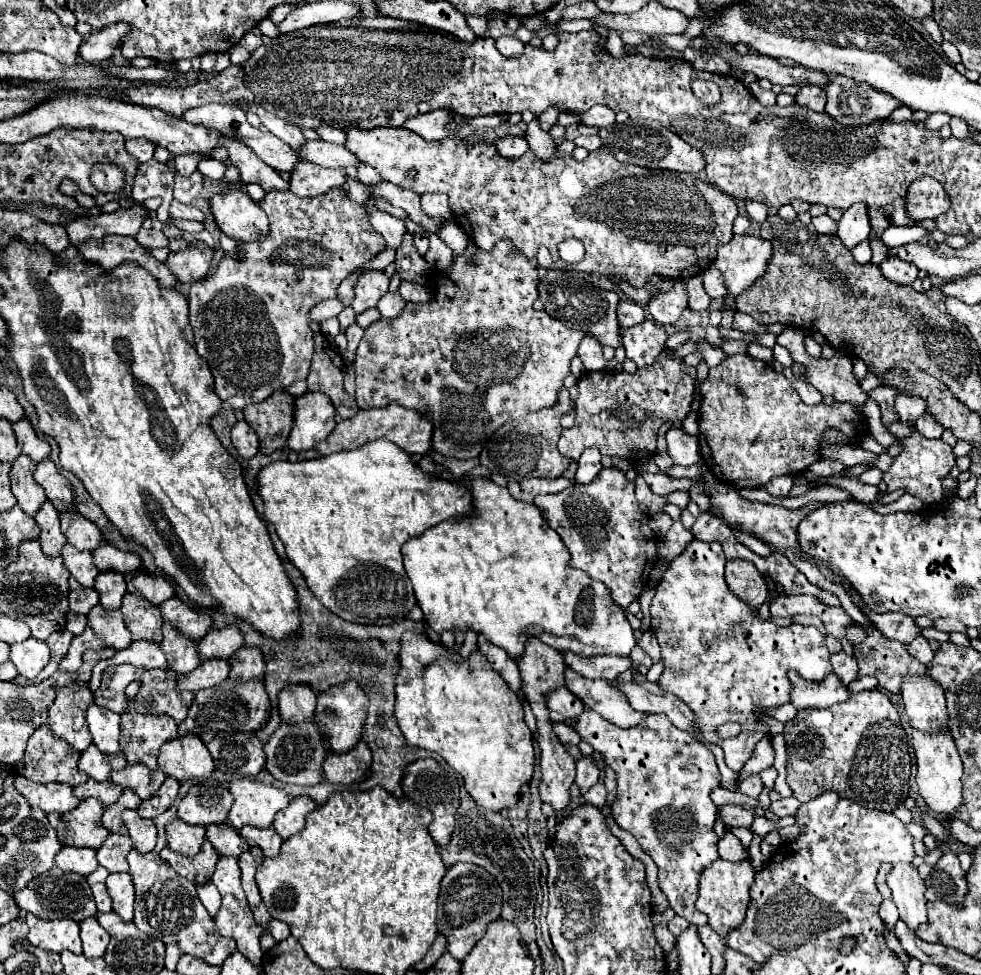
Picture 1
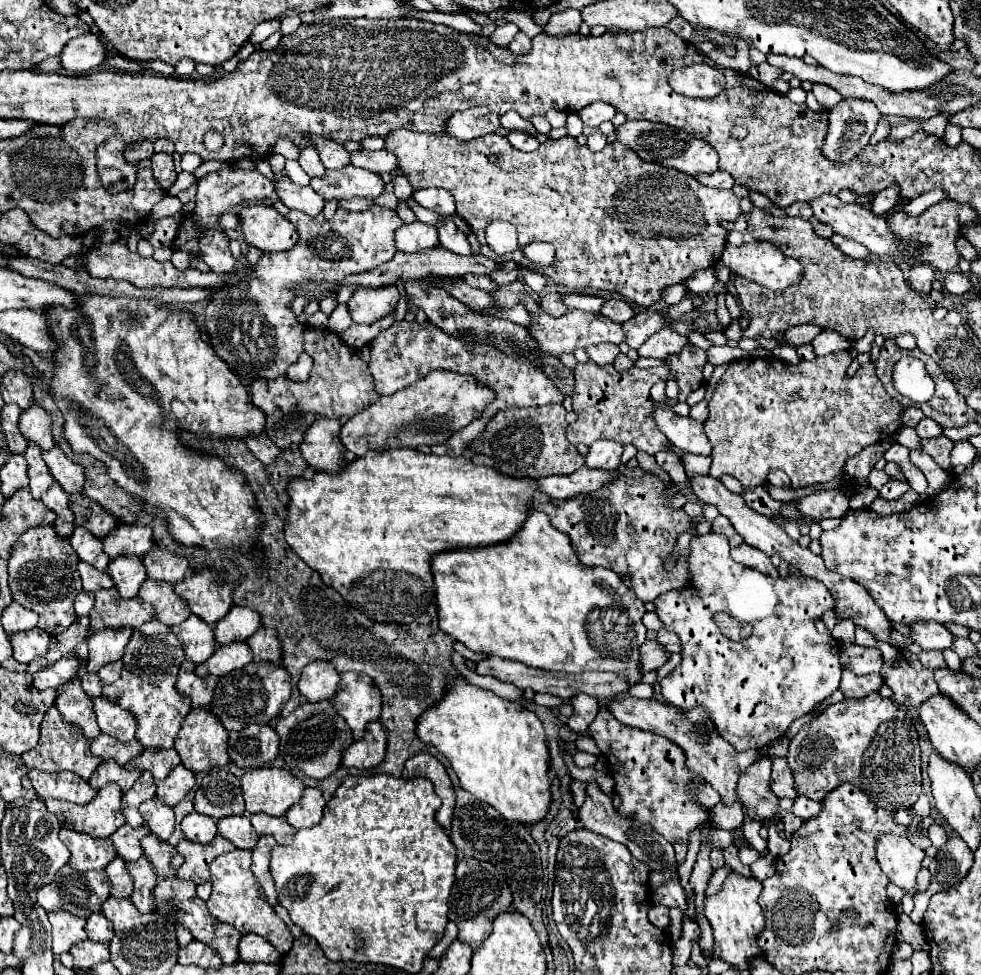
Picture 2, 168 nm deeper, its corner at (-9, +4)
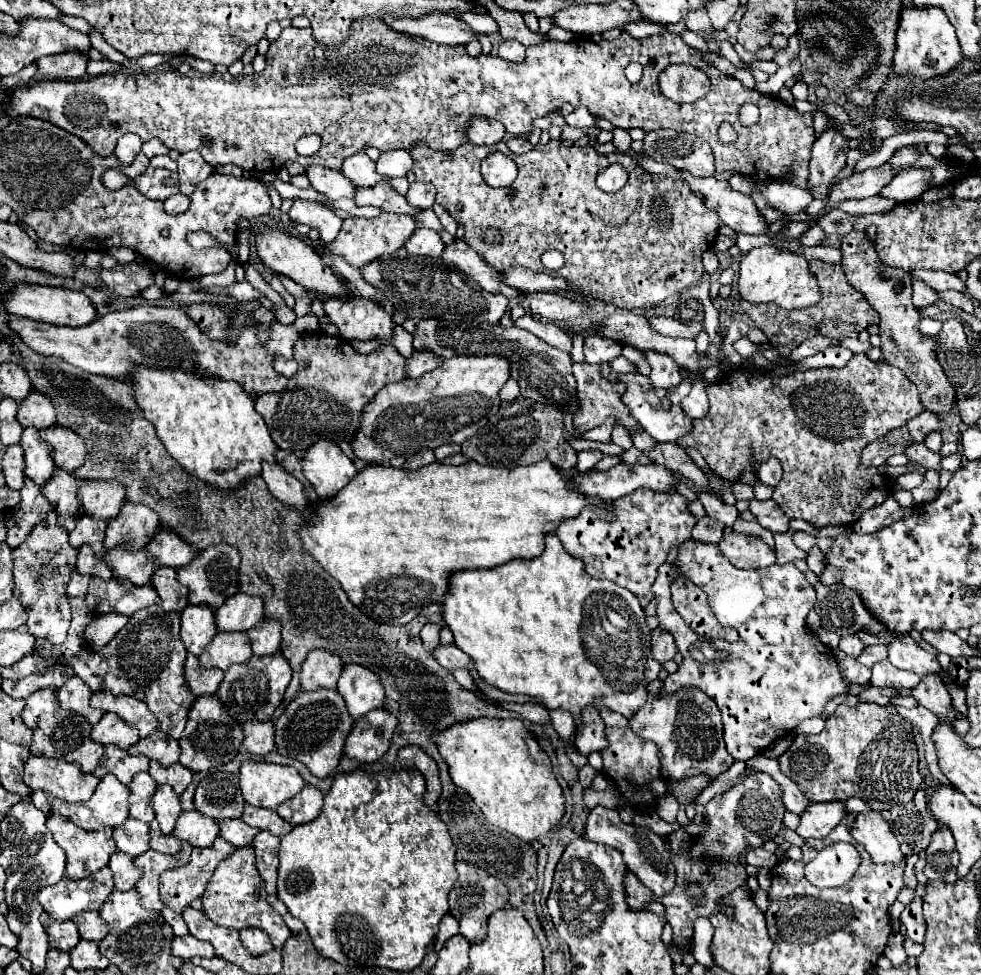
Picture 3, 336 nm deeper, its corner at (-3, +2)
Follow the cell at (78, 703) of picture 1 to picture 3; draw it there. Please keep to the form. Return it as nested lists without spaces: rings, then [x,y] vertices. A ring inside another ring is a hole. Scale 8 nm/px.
[[[73,676],[63,688],[57,690],[57,700],[59,700],[59,704],[61,704],[63,708],[73,710],[73,712],[77,712],[77,714],[83,714],[89,722],[95,724],[95,722],[101,720],[103,712],[91,708],[91,704],[89,704],[91,694],[93,694],[93,692],[89,690],[89,686],[87,686],[79,676]]]

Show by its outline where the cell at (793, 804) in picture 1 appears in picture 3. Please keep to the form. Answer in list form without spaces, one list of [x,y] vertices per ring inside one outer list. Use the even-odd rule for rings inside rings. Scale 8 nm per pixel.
[[[817,802],[801,814],[797,834],[807,838],[827,838],[829,832],[843,820],[845,806],[841,802]]]

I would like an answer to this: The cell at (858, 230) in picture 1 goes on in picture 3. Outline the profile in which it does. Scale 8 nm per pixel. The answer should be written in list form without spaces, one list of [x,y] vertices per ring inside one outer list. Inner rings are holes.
[[[905,168],[881,190],[881,196],[891,198],[895,202],[911,202],[919,200],[921,194],[927,192],[929,188],[931,188],[931,174],[927,174],[927,170]]]

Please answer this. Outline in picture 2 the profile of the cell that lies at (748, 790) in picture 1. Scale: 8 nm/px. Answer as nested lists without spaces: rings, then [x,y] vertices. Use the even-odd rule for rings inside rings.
[[[773,758],[773,774],[771,774],[771,792],[777,798],[795,798],[797,792],[793,790],[793,778],[791,770],[787,766],[787,760]]]

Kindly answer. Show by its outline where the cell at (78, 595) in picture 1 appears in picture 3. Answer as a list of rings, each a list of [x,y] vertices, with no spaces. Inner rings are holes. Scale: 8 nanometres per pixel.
[[[81,546],[79,548],[79,560],[77,560],[77,570],[81,574],[89,574],[89,576],[97,576],[103,580],[111,578],[111,568],[107,566],[107,562],[103,558],[95,558],[91,546]]]

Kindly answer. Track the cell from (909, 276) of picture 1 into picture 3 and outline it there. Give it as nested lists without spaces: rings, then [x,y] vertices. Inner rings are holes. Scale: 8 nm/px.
[[[913,280],[913,304],[917,308],[925,308],[925,306],[933,306],[939,302],[939,294],[937,290],[933,290],[929,284],[921,282],[921,280]]]

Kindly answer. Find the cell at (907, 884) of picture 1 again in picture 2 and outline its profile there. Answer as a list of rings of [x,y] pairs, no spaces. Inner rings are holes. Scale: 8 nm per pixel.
[[[887,834],[887,836],[879,836],[877,840],[877,860],[879,860],[881,870],[905,894],[915,896],[919,892],[917,874],[921,870],[923,858],[925,858],[925,852],[913,846],[905,838]]]

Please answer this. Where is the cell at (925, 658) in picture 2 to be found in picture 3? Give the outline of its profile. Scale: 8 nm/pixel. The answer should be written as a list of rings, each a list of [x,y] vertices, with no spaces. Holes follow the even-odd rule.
[[[927,674],[921,678],[919,686],[913,688],[911,696],[925,708],[929,708],[939,722],[947,722],[953,724],[955,716],[953,716],[953,706],[951,706],[951,696],[945,688],[945,684],[939,680],[939,676],[935,674]]]

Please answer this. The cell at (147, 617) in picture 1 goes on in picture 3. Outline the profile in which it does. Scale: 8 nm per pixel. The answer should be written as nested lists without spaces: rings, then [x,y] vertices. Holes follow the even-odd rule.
[[[161,566],[155,570],[151,584],[155,586],[159,598],[161,598],[161,608],[163,610],[175,610],[181,612],[187,606],[187,588],[177,580],[177,572]]]

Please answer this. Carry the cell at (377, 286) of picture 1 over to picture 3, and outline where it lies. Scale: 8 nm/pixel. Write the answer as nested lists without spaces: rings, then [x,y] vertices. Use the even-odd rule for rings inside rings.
[[[323,298],[325,316],[331,324],[335,324],[345,340],[381,340],[389,342],[393,338],[393,322],[391,314],[385,312],[379,304],[365,300],[365,298],[353,298],[353,300],[335,300],[335,298]]]

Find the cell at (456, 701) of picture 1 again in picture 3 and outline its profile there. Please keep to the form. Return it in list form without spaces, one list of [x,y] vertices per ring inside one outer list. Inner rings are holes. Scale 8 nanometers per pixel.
[[[479,718],[435,734],[455,786],[465,790],[483,816],[523,842],[541,840],[565,814],[565,796],[553,776],[551,760],[521,720]]]

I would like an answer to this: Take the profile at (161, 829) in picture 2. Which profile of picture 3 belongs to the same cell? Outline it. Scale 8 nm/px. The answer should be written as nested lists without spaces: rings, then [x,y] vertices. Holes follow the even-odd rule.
[[[161,784],[161,786],[157,786],[157,792],[151,798],[151,804],[155,808],[155,818],[159,820],[161,832],[171,834],[179,814],[183,812],[183,808],[179,804],[179,794],[175,794],[175,790],[169,784]]]

